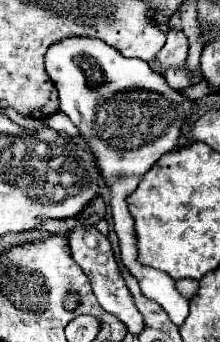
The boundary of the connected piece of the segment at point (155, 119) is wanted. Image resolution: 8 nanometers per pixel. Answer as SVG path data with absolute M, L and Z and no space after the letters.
M67 38L65 42L57 42L45 54L45 70L59 90L61 112L79 128L111 192L109 206L119 236L121 262L139 280L141 292L155 300L173 324L181 326L189 314L189 302L177 292L175 280L169 274L135 262L135 230L125 198L137 188L157 158L177 146L181 126L191 114L199 112L195 100L171 88L165 76L153 72L145 60L125 58L113 46L95 38Z

